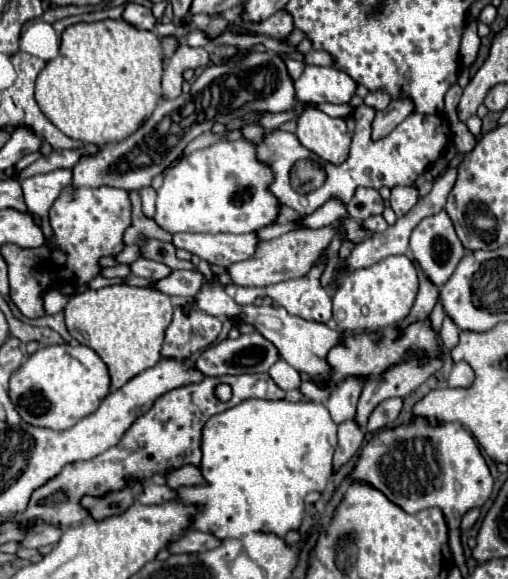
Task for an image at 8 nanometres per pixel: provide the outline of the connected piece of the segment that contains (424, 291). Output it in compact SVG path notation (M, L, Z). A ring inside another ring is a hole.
M419 274L419 294L417 294L417 300L413 304L413 310L407 318L419 318L419 314L431 314L435 302L437 302L437 288L431 286L431 282L427 282L427 278L423 278L423 274Z

